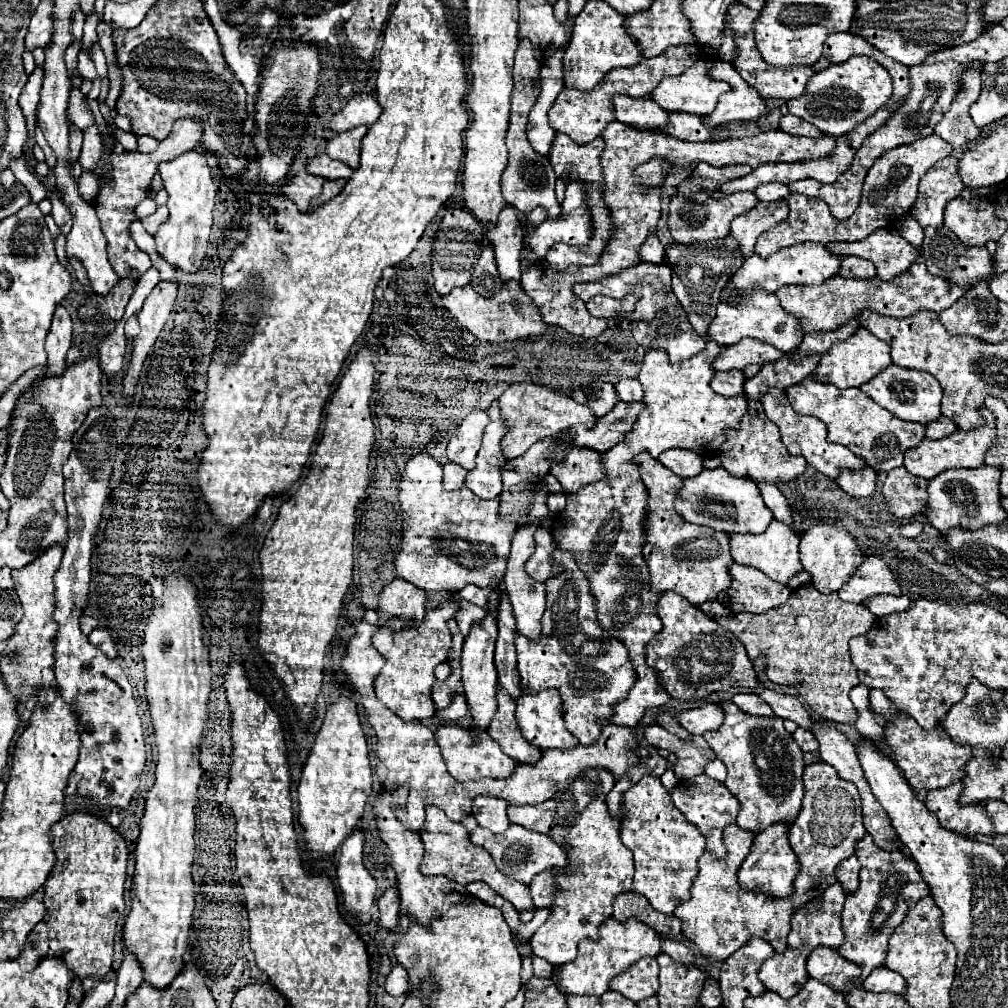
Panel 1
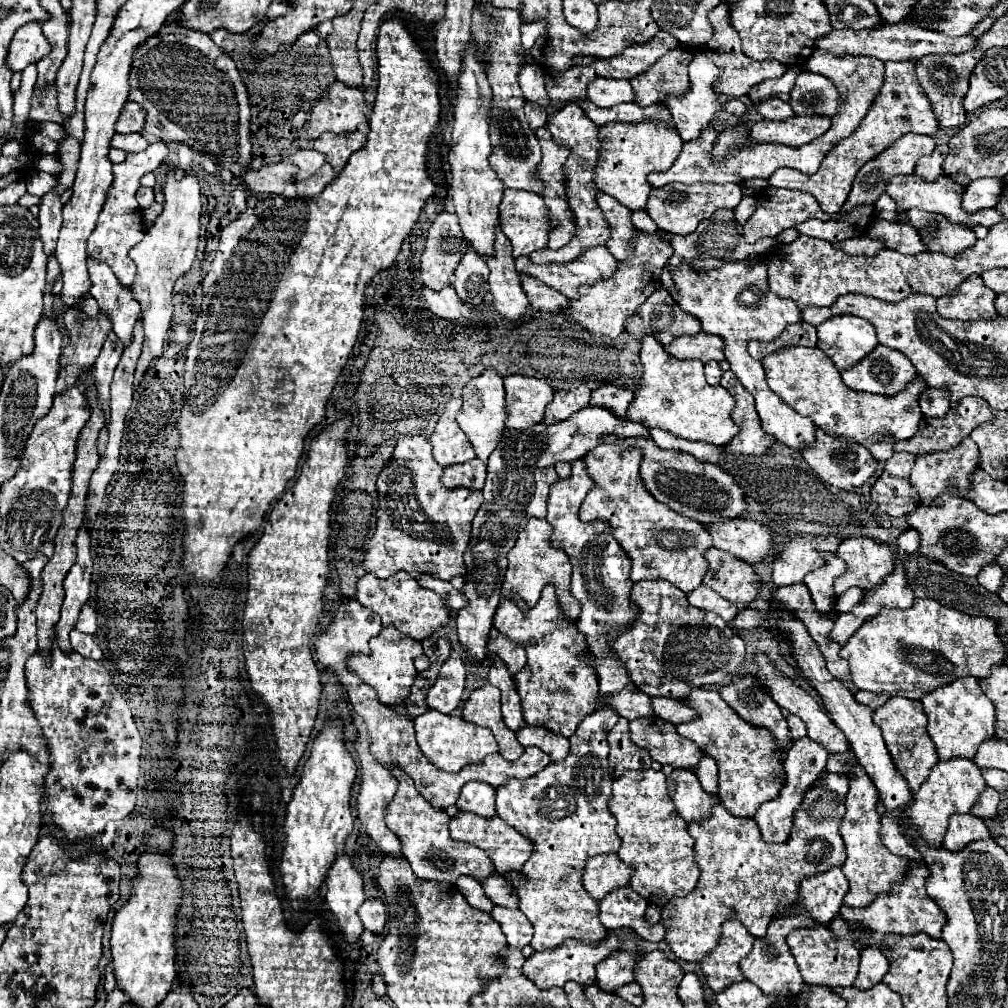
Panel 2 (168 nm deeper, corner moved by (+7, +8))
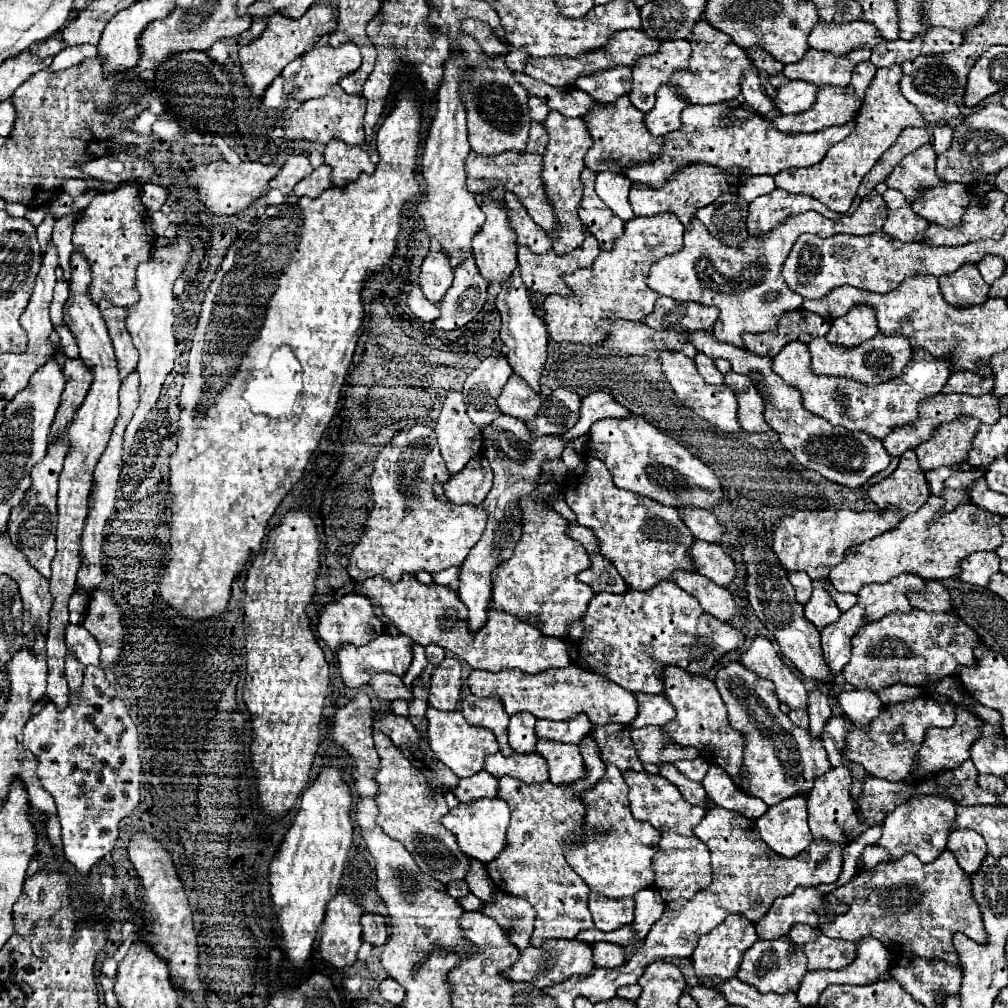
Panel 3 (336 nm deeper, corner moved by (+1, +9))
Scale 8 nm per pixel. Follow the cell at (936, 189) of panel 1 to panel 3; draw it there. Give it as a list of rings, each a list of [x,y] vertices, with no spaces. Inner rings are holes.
[[[936,126],[932,134],[932,148],[936,154],[944,154],[952,144],[952,128]]]

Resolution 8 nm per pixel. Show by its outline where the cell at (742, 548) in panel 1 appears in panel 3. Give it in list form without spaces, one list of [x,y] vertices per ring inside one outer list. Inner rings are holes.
[[[680,508],[680,514],[684,522],[688,524],[690,532],[698,540],[706,542],[720,542],[726,534],[726,526],[720,524],[720,520],[708,512],[708,510],[692,510],[692,508]]]

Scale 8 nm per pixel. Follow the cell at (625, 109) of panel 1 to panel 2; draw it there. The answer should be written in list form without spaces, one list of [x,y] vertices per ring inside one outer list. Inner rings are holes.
[[[594,79],[588,83],[588,99],[596,107],[612,107],[618,103],[634,101],[634,91],[624,79]]]

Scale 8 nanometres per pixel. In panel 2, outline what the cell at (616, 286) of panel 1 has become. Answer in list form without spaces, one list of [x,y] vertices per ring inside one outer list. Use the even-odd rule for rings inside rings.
[[[590,247],[582,257],[558,265],[544,263],[536,265],[528,257],[516,257],[516,271],[520,275],[534,277],[544,285],[554,287],[568,299],[578,297],[580,285],[596,283],[598,279],[608,279],[616,271],[616,259],[606,251],[606,247]]]

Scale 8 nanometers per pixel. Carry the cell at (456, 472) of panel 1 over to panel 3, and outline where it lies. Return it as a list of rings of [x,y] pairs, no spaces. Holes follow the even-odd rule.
[[[472,458],[458,474],[444,486],[444,494],[454,504],[482,504],[492,488],[492,468],[488,458]]]

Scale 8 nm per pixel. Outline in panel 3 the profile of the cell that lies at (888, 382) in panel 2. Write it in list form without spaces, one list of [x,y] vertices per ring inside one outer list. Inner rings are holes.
[[[876,334],[872,340],[856,346],[856,348],[842,348],[842,346],[832,346],[826,342],[826,338],[816,338],[812,344],[808,344],[810,356],[812,356],[812,372],[814,374],[824,374],[824,376],[844,376],[858,380],[866,386],[878,386],[884,384],[892,378],[898,378],[902,370],[908,366],[912,360],[912,348],[906,338],[900,338],[898,334],[894,336],[884,336]]]

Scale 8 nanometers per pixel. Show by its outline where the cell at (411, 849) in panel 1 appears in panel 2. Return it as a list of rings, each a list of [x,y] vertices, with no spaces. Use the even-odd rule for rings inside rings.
[[[356,733],[356,739],[354,739],[354,749],[358,753],[358,761],[360,761],[360,767],[362,767],[362,783],[360,783],[360,793],[356,797],[356,803],[358,803],[358,819],[362,821],[366,833],[370,835],[370,839],[386,853],[396,853],[400,851],[400,841],[398,837],[388,831],[386,823],[384,823],[384,813],[386,813],[386,805],[390,803],[390,797],[396,793],[396,779],[390,775],[390,771],[386,767],[382,767],[370,753],[370,741],[368,741],[368,735],[366,733]]]

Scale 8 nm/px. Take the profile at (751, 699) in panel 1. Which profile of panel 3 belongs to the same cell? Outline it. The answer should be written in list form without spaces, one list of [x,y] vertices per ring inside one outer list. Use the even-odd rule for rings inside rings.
[[[730,662],[718,670],[714,684],[726,702],[730,726],[740,730],[746,740],[744,772],[748,784],[744,784],[744,790],[748,794],[758,796],[772,806],[792,794],[806,794],[812,788],[812,782],[830,770],[822,742],[812,742],[808,730],[796,728],[792,720],[780,712],[780,702],[772,690],[772,682],[758,678],[742,664]]]

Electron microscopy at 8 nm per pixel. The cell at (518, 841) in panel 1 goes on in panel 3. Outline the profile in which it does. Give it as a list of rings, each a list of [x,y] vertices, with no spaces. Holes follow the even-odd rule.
[[[482,798],[480,802],[474,804],[458,804],[442,818],[442,824],[456,836],[458,846],[464,854],[470,854],[470,858],[488,864],[506,848],[510,810],[502,798]]]

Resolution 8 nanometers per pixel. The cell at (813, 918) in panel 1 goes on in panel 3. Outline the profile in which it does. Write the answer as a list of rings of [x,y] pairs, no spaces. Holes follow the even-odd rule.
[[[780,936],[776,940],[758,940],[754,946],[750,946],[744,952],[736,978],[740,978],[746,984],[752,984],[762,994],[766,992],[786,994],[786,992],[798,992],[798,986],[806,972],[807,959],[803,951],[792,944],[790,936]]]

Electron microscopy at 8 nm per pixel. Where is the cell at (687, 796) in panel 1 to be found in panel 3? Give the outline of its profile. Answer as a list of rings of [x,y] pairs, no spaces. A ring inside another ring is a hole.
[[[662,764],[660,766],[660,774],[664,778],[668,778],[672,784],[678,786],[678,790],[682,792],[682,796],[694,804],[694,806],[700,806],[700,808],[708,808],[708,798],[706,798],[706,792],[704,792],[704,786],[700,782],[694,782],[694,780],[688,780],[682,772],[678,772],[672,764]]]

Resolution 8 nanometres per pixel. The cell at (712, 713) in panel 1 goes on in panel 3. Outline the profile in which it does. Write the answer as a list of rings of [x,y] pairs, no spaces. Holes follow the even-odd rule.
[[[636,694],[638,696],[638,716],[636,722],[632,722],[632,728],[640,726],[664,726],[676,718],[674,706],[668,702],[666,696],[662,694]]]

